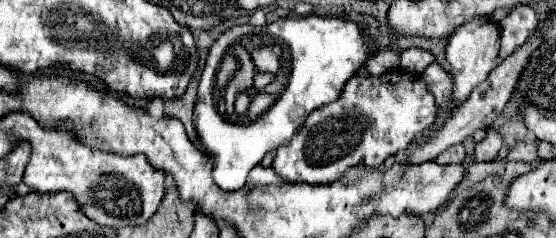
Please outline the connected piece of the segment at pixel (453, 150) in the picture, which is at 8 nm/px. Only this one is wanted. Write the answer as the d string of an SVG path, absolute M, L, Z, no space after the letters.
M455 144L455 146L451 146L449 150L445 150L443 154L439 154L435 162L437 162L437 164L461 164L463 158L465 158L465 148L463 148L463 144Z

